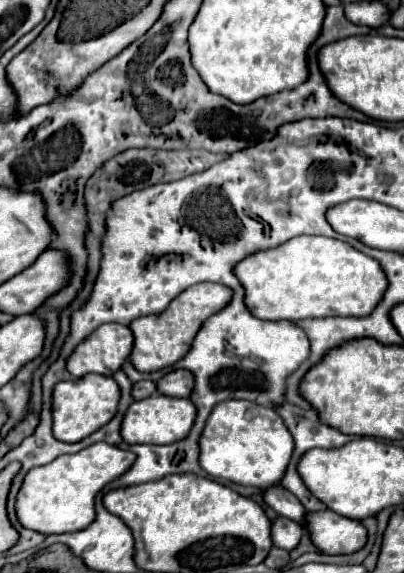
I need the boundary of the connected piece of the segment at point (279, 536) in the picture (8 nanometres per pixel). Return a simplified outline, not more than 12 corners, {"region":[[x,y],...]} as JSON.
{"region":[[282,515],[272,519],[274,547],[294,549],[304,529]]}

